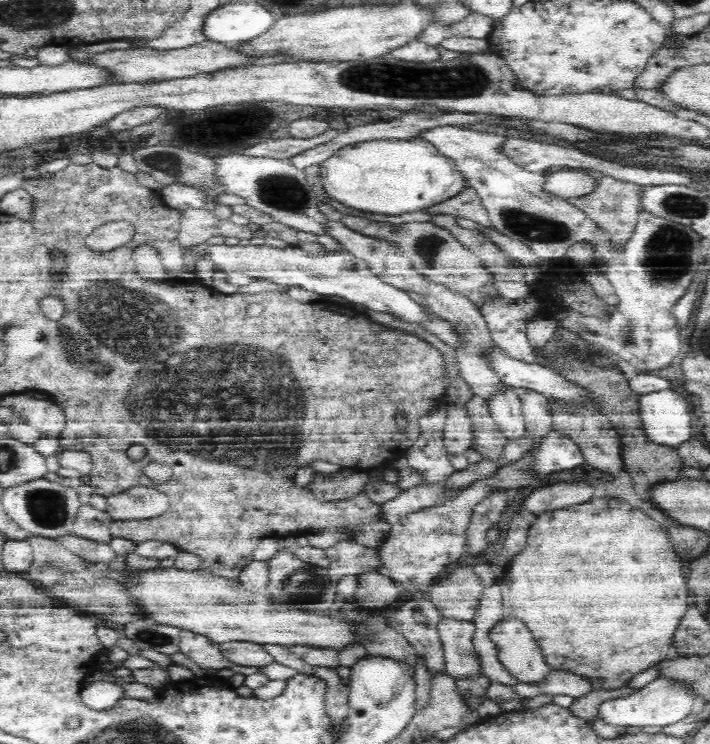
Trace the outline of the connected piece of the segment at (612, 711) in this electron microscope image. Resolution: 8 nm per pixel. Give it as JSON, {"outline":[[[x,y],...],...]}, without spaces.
{"outline":[[[664,679],[650,681],[637,691],[611,698],[599,706],[599,718],[612,726],[666,726],[691,715],[694,698],[683,686]]]}

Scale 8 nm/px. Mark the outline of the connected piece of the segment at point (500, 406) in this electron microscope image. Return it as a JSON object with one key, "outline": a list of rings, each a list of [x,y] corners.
{"outline":[[[513,390],[502,392],[500,396],[488,401],[488,404],[499,430],[509,441],[528,436],[529,427],[521,410],[521,400]]]}

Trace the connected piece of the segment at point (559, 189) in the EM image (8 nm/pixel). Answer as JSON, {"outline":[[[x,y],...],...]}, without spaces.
{"outline":[[[564,170],[552,176],[546,176],[546,191],[564,198],[566,195],[581,195],[590,192],[596,184],[584,172],[577,170]]]}

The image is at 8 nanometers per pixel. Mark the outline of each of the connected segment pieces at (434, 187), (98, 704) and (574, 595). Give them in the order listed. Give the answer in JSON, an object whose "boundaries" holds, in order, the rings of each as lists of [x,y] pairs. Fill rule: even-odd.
{"boundaries":[[[[422,136],[414,140],[380,140],[346,146],[320,166],[319,176],[332,199],[380,214],[422,211],[452,198],[466,184],[457,170],[457,162],[442,155]]],[[[94,680],[86,684],[82,690],[84,703],[94,710],[108,710],[122,702],[126,696],[126,688],[108,680]]],[[[606,493],[605,495],[592,496],[588,502],[572,506],[572,508],[564,508],[558,512],[543,512],[537,516],[536,522],[528,532],[526,548],[512,560],[511,564],[512,566],[507,568],[506,578],[503,578],[504,582],[500,584],[504,588],[502,590],[504,612],[506,612],[504,616],[508,616],[508,612],[514,612],[526,620],[528,628],[534,634],[536,645],[539,646],[545,661],[552,668],[564,668],[564,670],[572,670],[572,672],[602,680],[602,682],[596,682],[593,689],[611,689],[624,686],[625,682],[634,678],[636,674],[640,673],[640,670],[644,671],[672,654],[672,634],[674,634],[678,622],[684,617],[686,610],[690,608],[691,602],[689,600],[686,604],[686,598],[690,598],[689,586],[686,584],[684,574],[682,574],[680,560],[674,554],[668,531],[660,526],[659,520],[654,519],[653,513],[648,513],[642,509],[638,510],[638,506],[634,506],[626,497]]]]}

